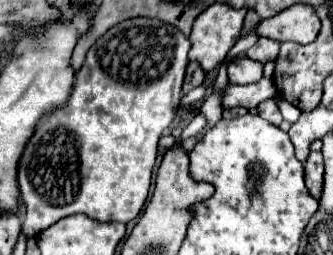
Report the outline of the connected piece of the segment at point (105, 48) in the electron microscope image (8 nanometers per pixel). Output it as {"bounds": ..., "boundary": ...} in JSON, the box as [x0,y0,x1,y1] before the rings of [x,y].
{"bounds":[17,16,191,236],"boundary":[[[143,16],[123,20],[97,38],[77,74],[69,100],[37,128],[21,154],[17,184],[27,206],[23,220],[23,232],[27,236],[37,236],[57,220],[77,212],[99,222],[123,224],[131,222],[141,212],[149,196],[159,138],[173,122],[181,104],[189,48],[191,42],[183,32],[171,24]]]}

